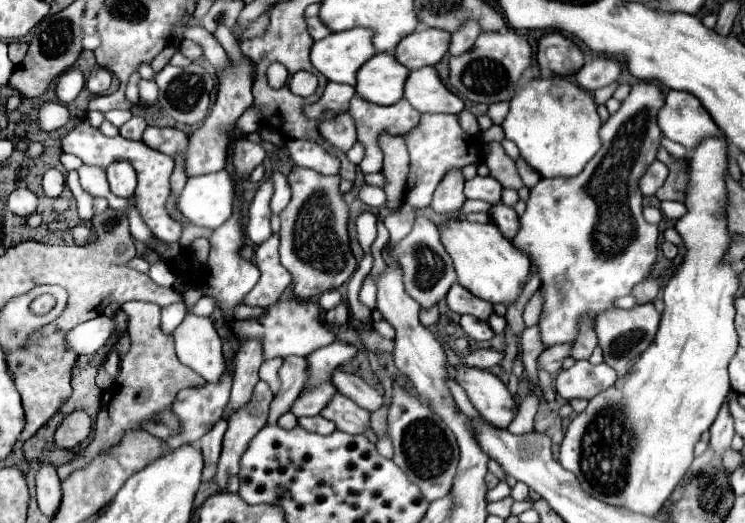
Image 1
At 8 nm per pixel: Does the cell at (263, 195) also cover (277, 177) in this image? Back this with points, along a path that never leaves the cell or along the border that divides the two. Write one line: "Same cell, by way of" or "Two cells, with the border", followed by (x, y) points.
Two cells, with the border (268, 175), (274, 182), (275, 187), (272, 200), (270, 201), (270, 209), (272, 214)

